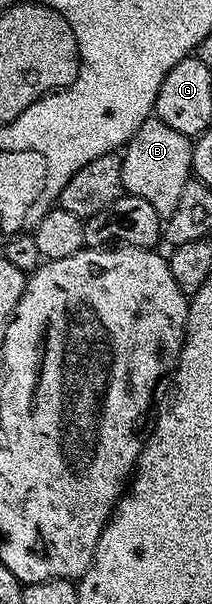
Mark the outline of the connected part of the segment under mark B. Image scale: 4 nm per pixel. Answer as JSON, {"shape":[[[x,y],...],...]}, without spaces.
{"shape":[[[153,115],[146,118],[142,125],[132,135],[132,139],[126,142],[122,153],[122,187],[129,196],[145,199],[147,203],[152,203],[156,211],[162,214],[163,218],[172,215],[176,211],[176,203],[180,203],[180,194],[184,187],[192,180],[192,151],[194,141],[189,137],[180,135],[180,131],[168,127],[168,123],[161,121],[159,117]]]}

